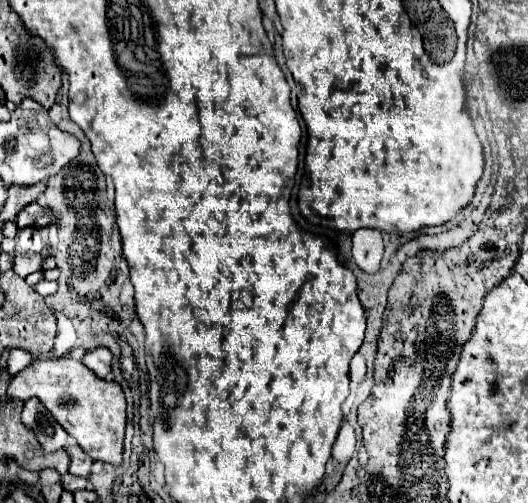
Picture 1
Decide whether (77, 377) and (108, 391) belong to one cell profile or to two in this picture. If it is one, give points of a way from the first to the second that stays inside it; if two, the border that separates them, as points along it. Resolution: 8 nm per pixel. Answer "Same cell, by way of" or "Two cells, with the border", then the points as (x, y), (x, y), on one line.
Same cell, by way of (95, 385)

